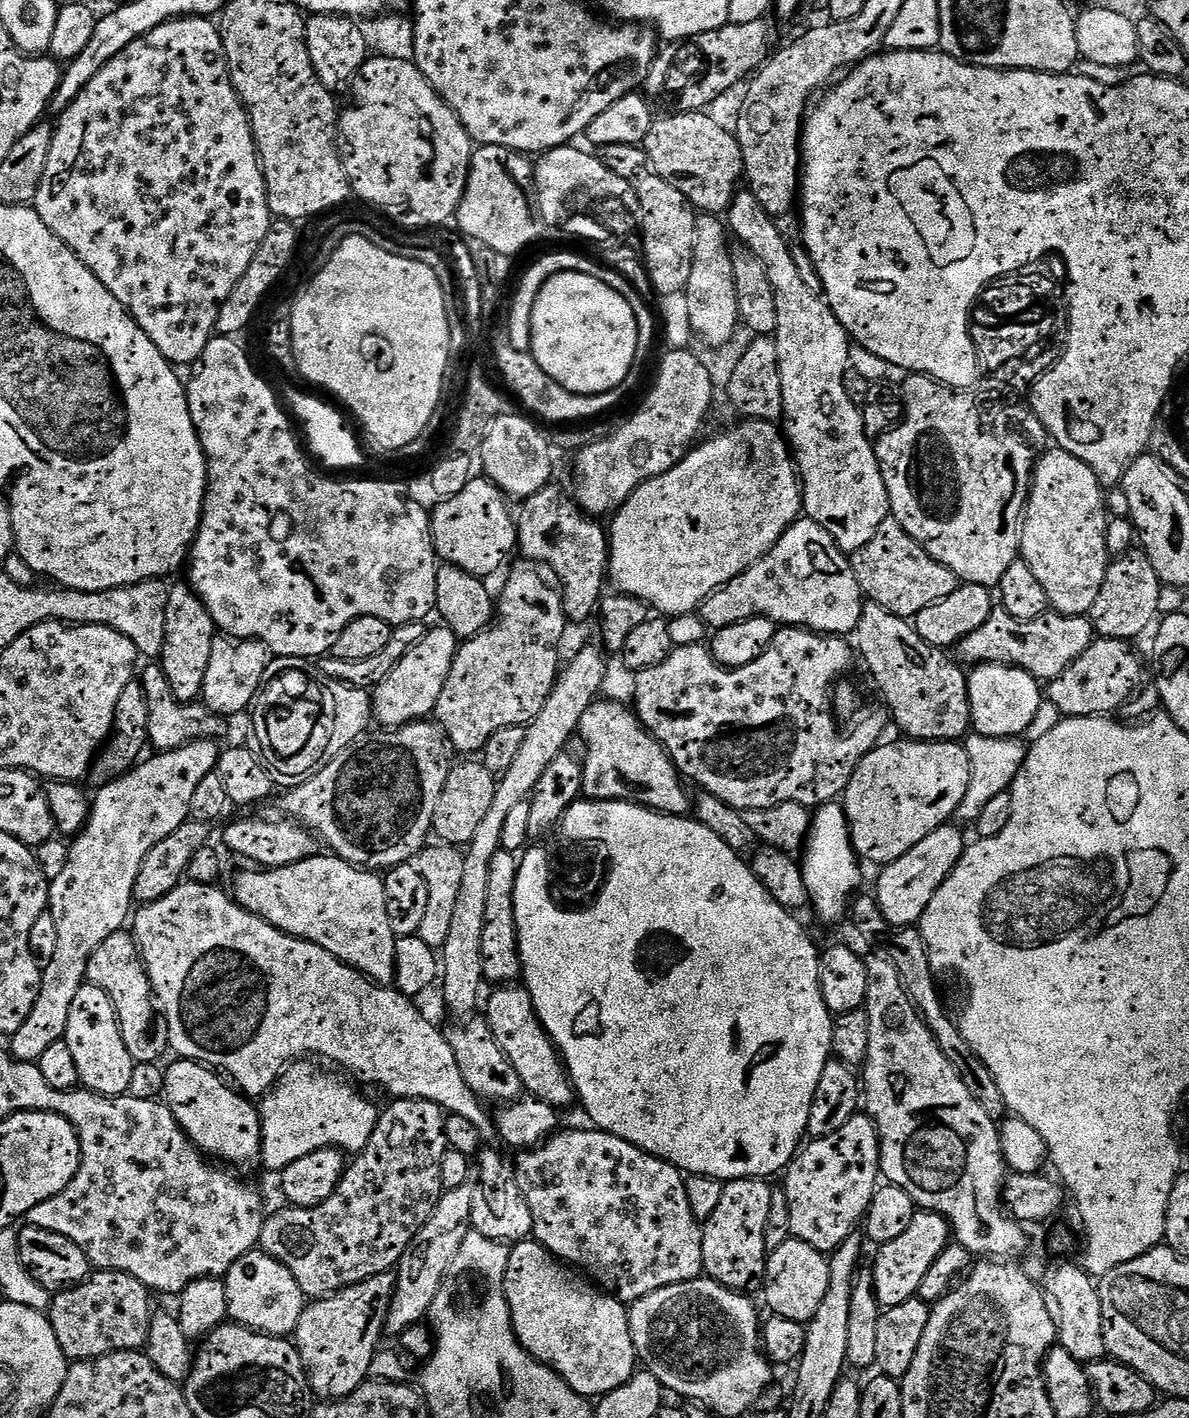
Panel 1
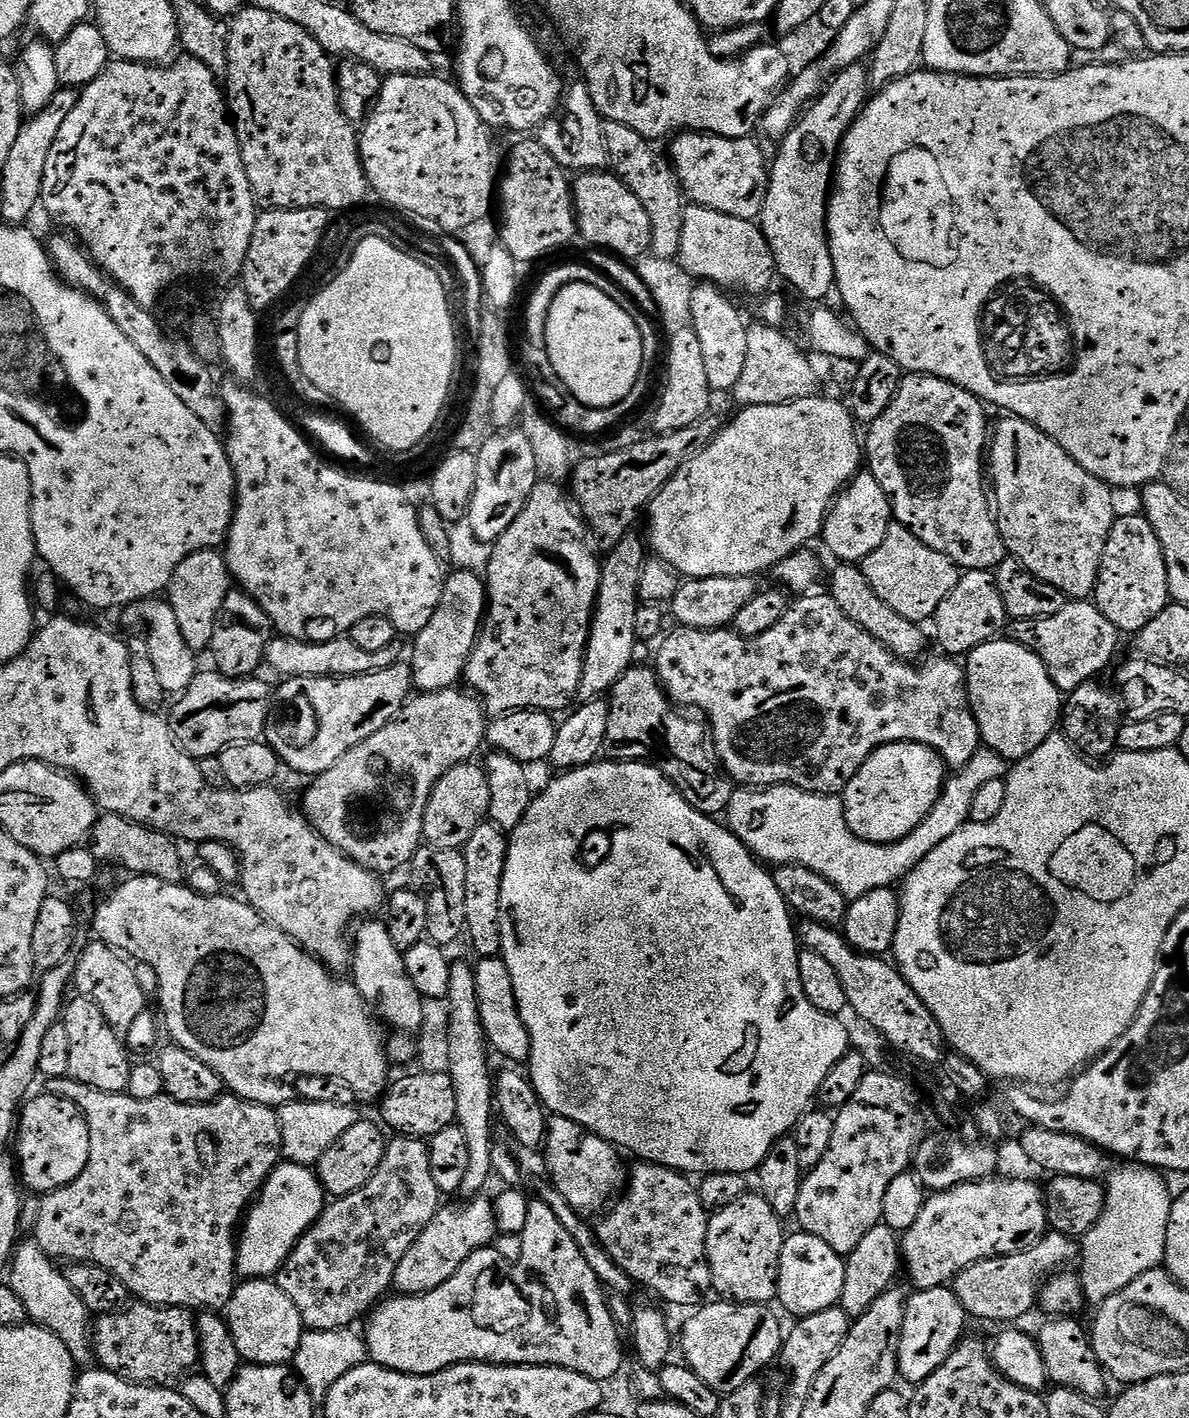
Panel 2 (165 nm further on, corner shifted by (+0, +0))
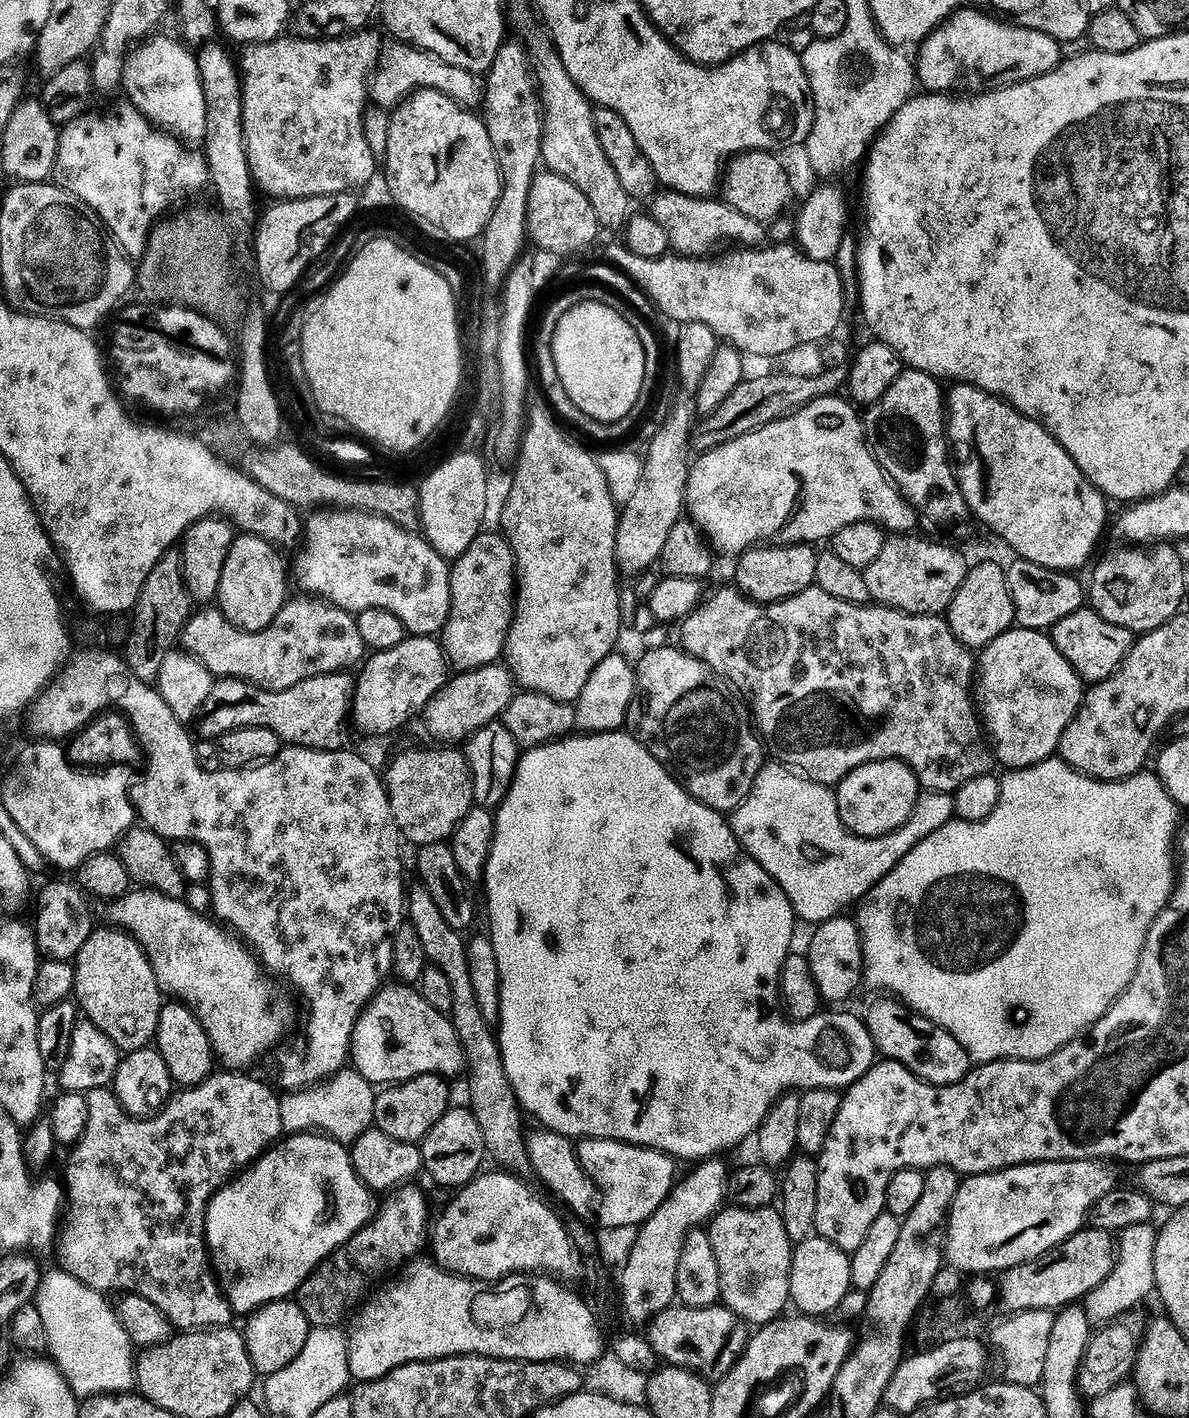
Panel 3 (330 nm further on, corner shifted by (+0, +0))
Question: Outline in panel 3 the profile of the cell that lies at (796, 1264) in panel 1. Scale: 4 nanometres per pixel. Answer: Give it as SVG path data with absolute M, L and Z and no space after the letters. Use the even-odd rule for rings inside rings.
M811 1235L806 1240L799 1241L795 1245L792 1253L792 1273L790 1274L790 1290L792 1291L790 1300L796 1304L797 1313L805 1317L824 1318L824 1315L835 1313L836 1308L846 1298L848 1292L853 1291L851 1280L852 1256L843 1252L838 1246L834 1246L830 1241L822 1239L818 1235Z

